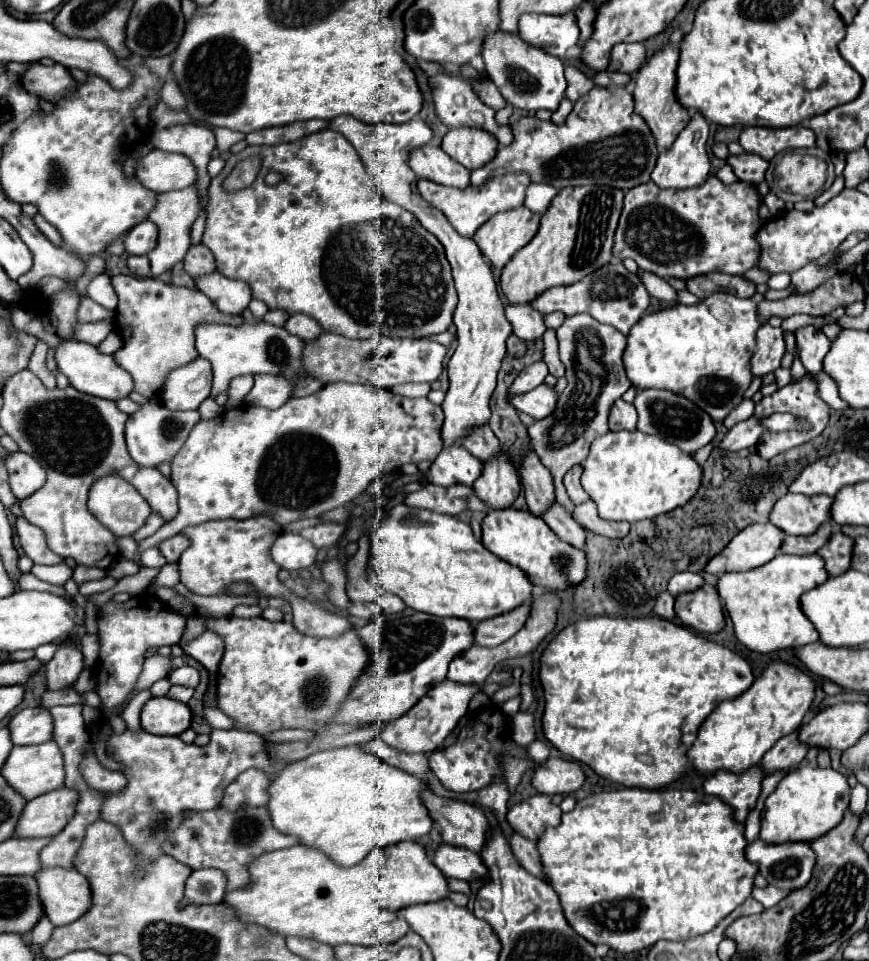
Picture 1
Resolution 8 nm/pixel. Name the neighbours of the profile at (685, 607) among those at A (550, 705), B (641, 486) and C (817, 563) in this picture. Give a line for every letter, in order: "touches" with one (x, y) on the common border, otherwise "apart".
A: touches (693, 630)
B: apart
C: touches (720, 598)

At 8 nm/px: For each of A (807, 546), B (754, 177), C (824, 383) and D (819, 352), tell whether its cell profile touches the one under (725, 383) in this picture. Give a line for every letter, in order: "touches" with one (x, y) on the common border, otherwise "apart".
A: apart
B: apart
C: apart
D: apart

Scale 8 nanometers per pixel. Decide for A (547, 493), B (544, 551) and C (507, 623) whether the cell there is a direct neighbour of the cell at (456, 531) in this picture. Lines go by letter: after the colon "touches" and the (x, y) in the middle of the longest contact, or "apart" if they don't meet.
A: apart
B: touches (509, 563)
C: touches (503, 613)

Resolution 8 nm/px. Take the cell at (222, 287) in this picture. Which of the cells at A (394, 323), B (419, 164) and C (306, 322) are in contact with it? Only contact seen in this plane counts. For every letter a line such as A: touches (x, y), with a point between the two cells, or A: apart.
A: touches (236, 279)
B: apart
C: apart

